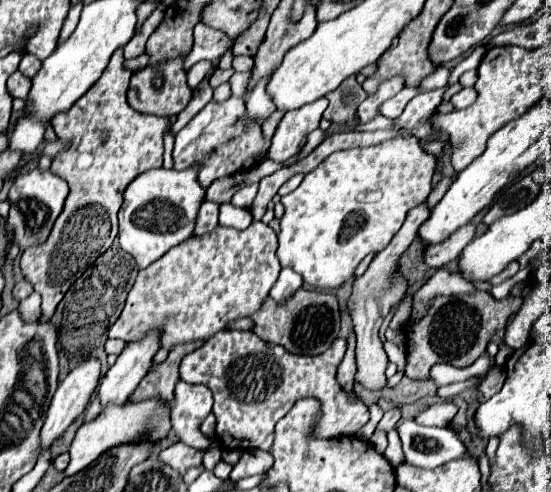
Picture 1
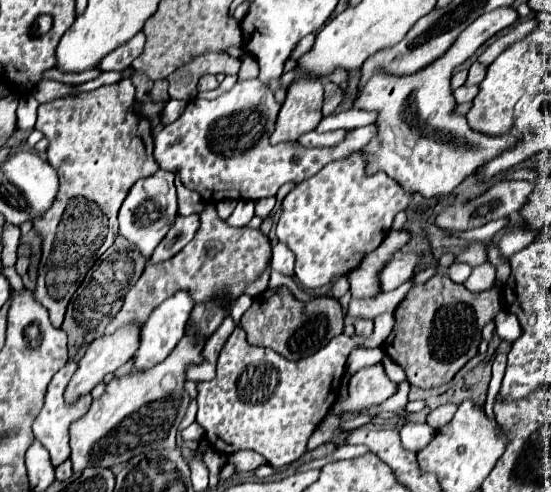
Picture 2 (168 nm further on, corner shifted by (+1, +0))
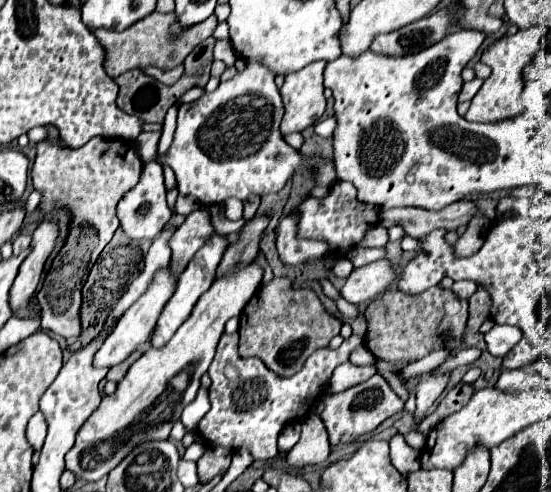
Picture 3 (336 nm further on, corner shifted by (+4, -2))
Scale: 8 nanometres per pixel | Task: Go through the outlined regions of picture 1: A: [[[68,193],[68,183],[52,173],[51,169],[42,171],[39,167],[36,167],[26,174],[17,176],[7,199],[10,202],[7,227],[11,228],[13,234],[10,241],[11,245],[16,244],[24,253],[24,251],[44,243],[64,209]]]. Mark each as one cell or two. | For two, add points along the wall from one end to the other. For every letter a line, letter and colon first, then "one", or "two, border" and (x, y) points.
A: one

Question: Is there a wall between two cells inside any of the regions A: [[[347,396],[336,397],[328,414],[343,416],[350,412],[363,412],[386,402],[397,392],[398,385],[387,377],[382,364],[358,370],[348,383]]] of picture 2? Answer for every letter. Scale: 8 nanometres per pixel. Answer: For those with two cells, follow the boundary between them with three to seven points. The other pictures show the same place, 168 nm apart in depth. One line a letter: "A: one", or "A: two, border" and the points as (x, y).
A: one

